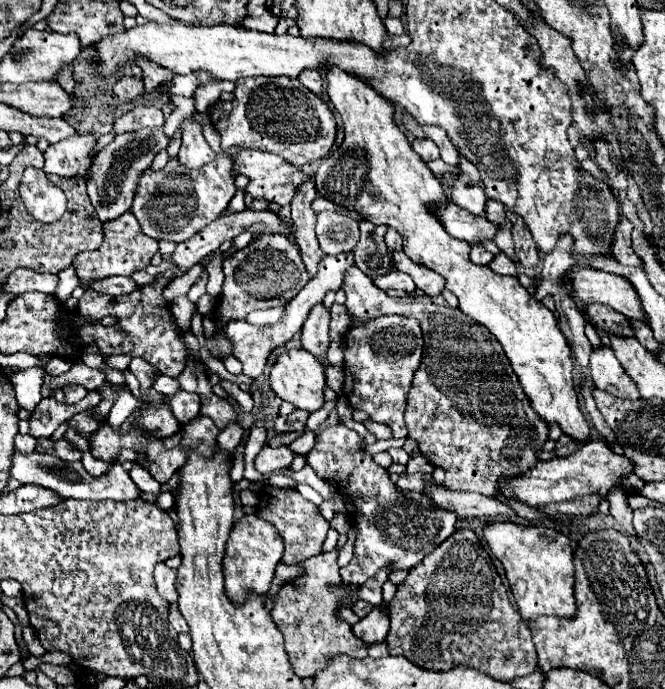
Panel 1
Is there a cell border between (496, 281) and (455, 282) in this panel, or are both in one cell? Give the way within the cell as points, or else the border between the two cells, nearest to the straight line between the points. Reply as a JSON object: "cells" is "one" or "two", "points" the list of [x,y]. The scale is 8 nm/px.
{"cells":"one","points":[[475,279]]}

